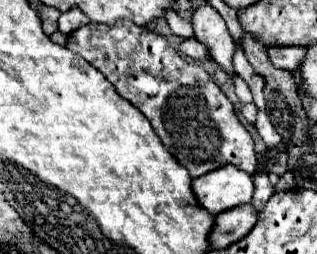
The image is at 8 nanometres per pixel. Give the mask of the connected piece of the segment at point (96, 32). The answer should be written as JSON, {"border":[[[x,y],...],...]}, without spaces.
{"border":[[[119,20],[115,26],[107,24],[85,24],[73,32],[65,44],[71,52],[83,56],[91,66],[95,66],[117,90],[117,94],[129,100],[153,126],[163,146],[189,170],[191,178],[203,176],[225,164],[233,164],[249,174],[257,168],[257,158],[253,152],[253,138],[239,122],[233,104],[213,82],[211,74],[199,62],[187,62],[179,52],[175,52],[167,40],[145,26],[131,24],[131,20]]]}

